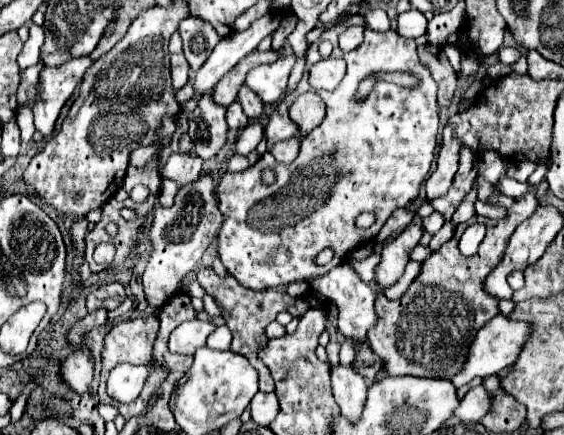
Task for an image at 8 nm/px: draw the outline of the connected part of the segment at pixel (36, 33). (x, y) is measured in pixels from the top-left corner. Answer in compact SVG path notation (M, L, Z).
M30 24L30 38L24 42L24 48L18 56L18 64L20 64L22 70L40 62L42 44L44 44L44 28L36 26L36 24Z

